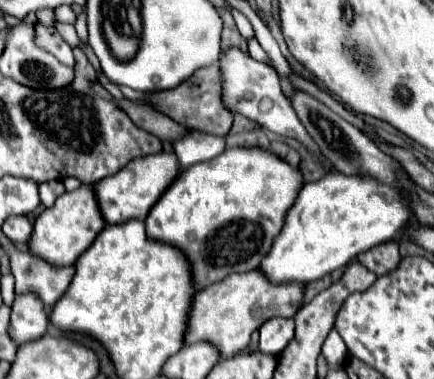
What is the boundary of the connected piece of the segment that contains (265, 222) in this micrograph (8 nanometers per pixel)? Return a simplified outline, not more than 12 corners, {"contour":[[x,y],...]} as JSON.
{"contour":[[269,149],[181,171],[147,235],[197,289],[261,265],[305,179]]}

